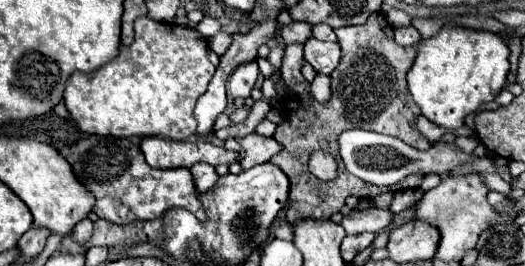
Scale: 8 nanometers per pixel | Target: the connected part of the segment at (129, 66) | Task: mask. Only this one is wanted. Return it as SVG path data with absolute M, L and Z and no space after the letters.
M138 17L134 23L136 39L132 45L122 45L118 57L104 63L100 69L84 75L72 73L64 89L64 103L70 117L76 121L78 129L88 135L102 135L102 137L148 137L158 135L166 139L188 139L196 133L196 119L194 119L194 105L196 99L206 91L212 75L214 65L208 61L206 55L206 41L200 37L198 31L190 27L176 27L172 23L158 23L148 17Z

